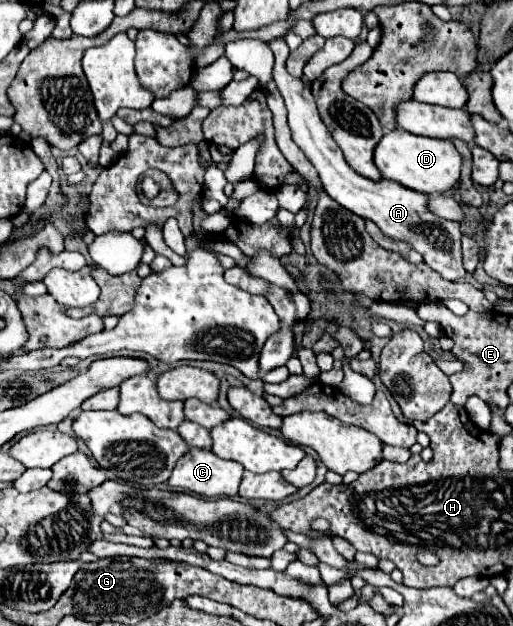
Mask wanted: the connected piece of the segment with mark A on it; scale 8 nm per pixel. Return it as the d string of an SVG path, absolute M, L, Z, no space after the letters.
M273 39L269 41L269 47L275 55L275 67L273 67L273 81L277 83L279 93L285 99L287 111L289 111L289 129L291 137L297 143L297 147L307 155L307 159L313 163L313 167L319 173L321 185L325 193L337 201L341 207L349 209L351 213L359 215L361 219L373 221L387 237L407 241L413 245L425 259L429 267L433 267L443 279L447 281L457 281L465 277L463 269L463 259L461 259L461 231L457 221L445 221L427 211L427 195L421 195L417 191L411 191L407 187L401 187L395 181L381 179L381 181L371 181L357 171L353 171L347 161L343 159L341 149L335 145L331 133L327 131L325 123L321 121L317 113L315 99L311 95L311 89L305 85L303 79L293 77L285 69L285 61L289 55L289 47L285 39Z

